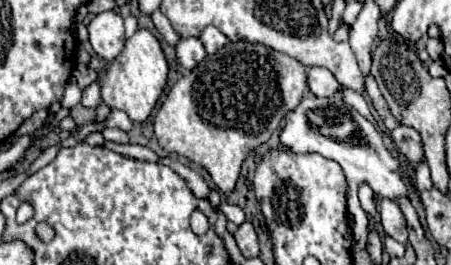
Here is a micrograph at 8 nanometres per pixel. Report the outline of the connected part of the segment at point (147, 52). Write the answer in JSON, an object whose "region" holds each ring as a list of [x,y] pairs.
{"region":[[[138,30],[130,40],[126,40],[120,56],[116,56],[116,60],[108,64],[106,76],[100,82],[102,102],[112,110],[124,110],[134,122],[144,122],[166,86],[166,76],[168,64],[162,54],[160,42],[152,32]]]}

